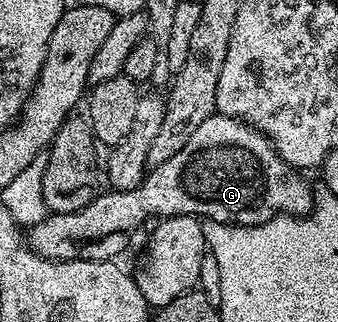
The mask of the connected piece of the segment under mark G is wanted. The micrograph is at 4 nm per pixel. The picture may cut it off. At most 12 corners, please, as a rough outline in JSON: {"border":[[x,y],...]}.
{"border":[[213,114],[137,188],[45,215],[44,260],[112,260],[151,216],[312,211],[257,128]]}

